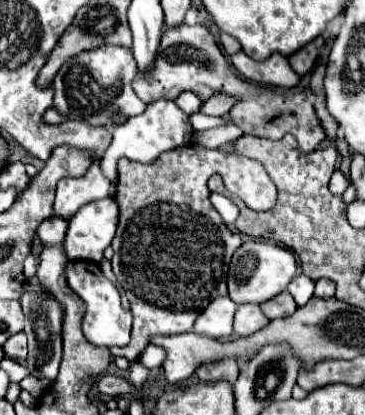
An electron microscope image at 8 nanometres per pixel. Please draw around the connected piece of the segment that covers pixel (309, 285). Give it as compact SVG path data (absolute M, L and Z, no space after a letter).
M297 275L291 279L287 291L293 295L297 305L305 305L313 297L313 287L315 287L315 283L307 275Z

